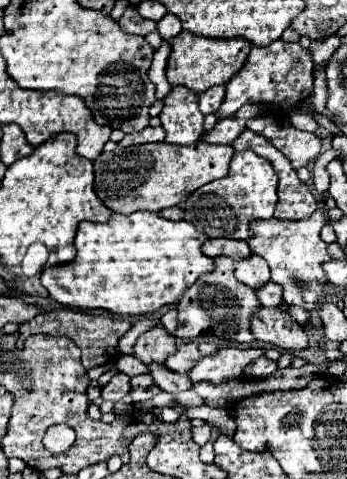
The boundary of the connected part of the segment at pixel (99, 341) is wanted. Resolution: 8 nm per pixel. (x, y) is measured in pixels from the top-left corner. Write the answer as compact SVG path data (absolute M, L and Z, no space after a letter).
M60 308L60 310L38 314L30 322L22 324L20 332L26 336L28 334L50 334L50 336L62 336L64 334L64 336L68 336L82 350L82 366L86 370L90 370L96 366L112 364L118 358L118 340L130 330L130 326L132 326L130 320L114 320L114 318L108 318L102 314L88 314L82 310Z

